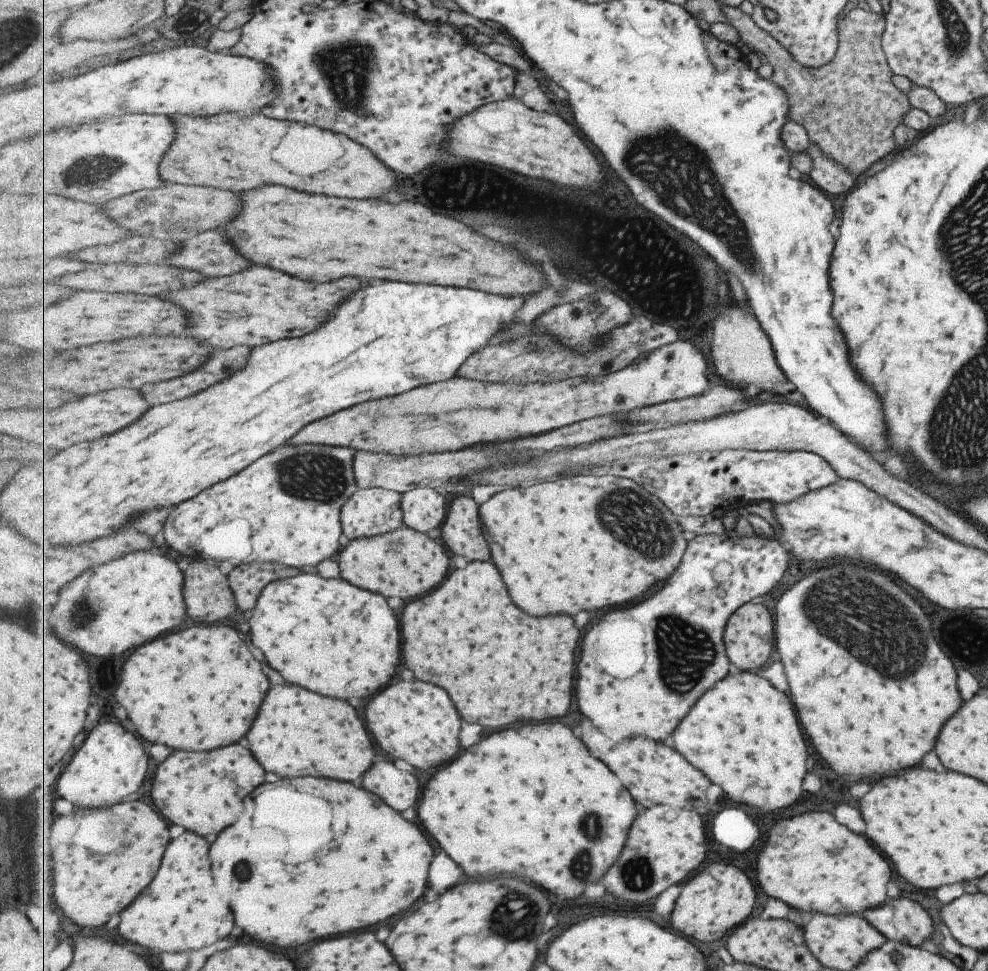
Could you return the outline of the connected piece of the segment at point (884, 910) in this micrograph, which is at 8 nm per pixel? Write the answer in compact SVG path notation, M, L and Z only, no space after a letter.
M901 896L891 898L891 902L885 902L883 906L865 910L864 919L877 929L887 940L908 944L919 948L925 940L933 940L933 925L927 912L915 901Z

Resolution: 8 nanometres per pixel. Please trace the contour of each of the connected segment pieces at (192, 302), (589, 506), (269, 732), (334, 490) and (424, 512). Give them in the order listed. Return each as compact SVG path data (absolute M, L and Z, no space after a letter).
M251 266L235 276L209 278L193 288L163 294L163 300L185 308L193 316L193 324L186 336L195 336L209 348L235 348L247 344L251 348L263 346L281 338L297 338L317 330L327 316L347 296L363 284L357 278L341 278L327 284L303 282L275 268Z
M578 474L569 477L559 477L553 481L545 481L545 484L533 484L527 488L513 488L494 494L488 501L480 504L480 517L485 524L485 536L489 544L493 544L493 562L501 572L505 572L505 584L509 584L509 594L513 600L517 600L519 608L525 608L525 612L533 616L551 616L551 614L577 614L579 610L601 610L611 608L619 604L627 604L645 590L649 590L659 580L671 579L677 574L677 568L685 560L685 552L689 550L690 535L677 521L677 516L660 498L650 493L633 479L627 477L614 477L613 475L595 476L590 474Z
M293 684L273 686L257 724L251 732L251 748L265 770L283 778L325 776L357 782L373 766L373 742L357 710L337 698L319 696Z
M286 443L257 459L245 472L214 484L201 492L201 496L169 512L163 536L169 547L190 560L214 560L215 563L225 560L233 567L253 560L273 560L288 567L314 571L323 560L336 558L343 549L339 542L344 534L341 512L359 489L353 466L356 456L357 451L349 447Z
M414 488L403 493L404 522L417 532L429 532L445 520L445 493L432 488Z

